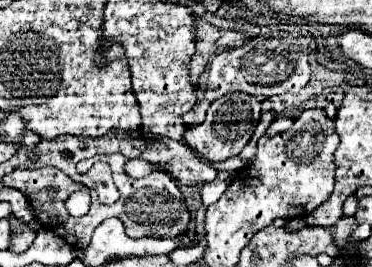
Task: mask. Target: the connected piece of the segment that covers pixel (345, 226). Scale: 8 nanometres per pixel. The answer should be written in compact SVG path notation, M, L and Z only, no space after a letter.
M343 216L331 230L333 230L333 240L335 240L335 244L339 246L339 248L343 248L345 244L347 244L347 238L349 238L349 234L351 234L351 230L355 228L355 218L353 216Z

